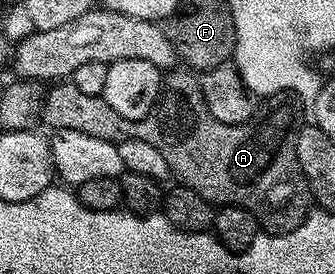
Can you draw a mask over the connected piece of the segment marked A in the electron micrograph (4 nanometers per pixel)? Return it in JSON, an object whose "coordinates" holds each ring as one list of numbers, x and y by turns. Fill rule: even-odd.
{"coordinates":[[171,69,163,77,162,92,158,95,158,102,152,108,150,115,139,122,124,120,124,116,112,112,112,108,108,108,108,104,100,96,88,96,85,92,80,92,80,88,76,88,70,80,59,81,45,91,42,100,42,122,50,125,51,131,84,132,87,136,96,136,96,140,108,140,115,144,129,138,144,140,152,144,152,148,160,148,160,156,168,160,171,175,175,179,178,177,177,181,181,185,204,196,204,200,208,200,215,207,239,206,252,212,263,227,293,228,304,221,312,209,312,199,308,180,296,156,296,140,304,125,302,99,297,94,289,92,269,95,263,101,266,103,263,106,261,103,248,121,244,124,236,124,237,129,230,130,229,127,215,125,213,118,210,118,206,112,200,97,199,79,189,69,178,69]]}

